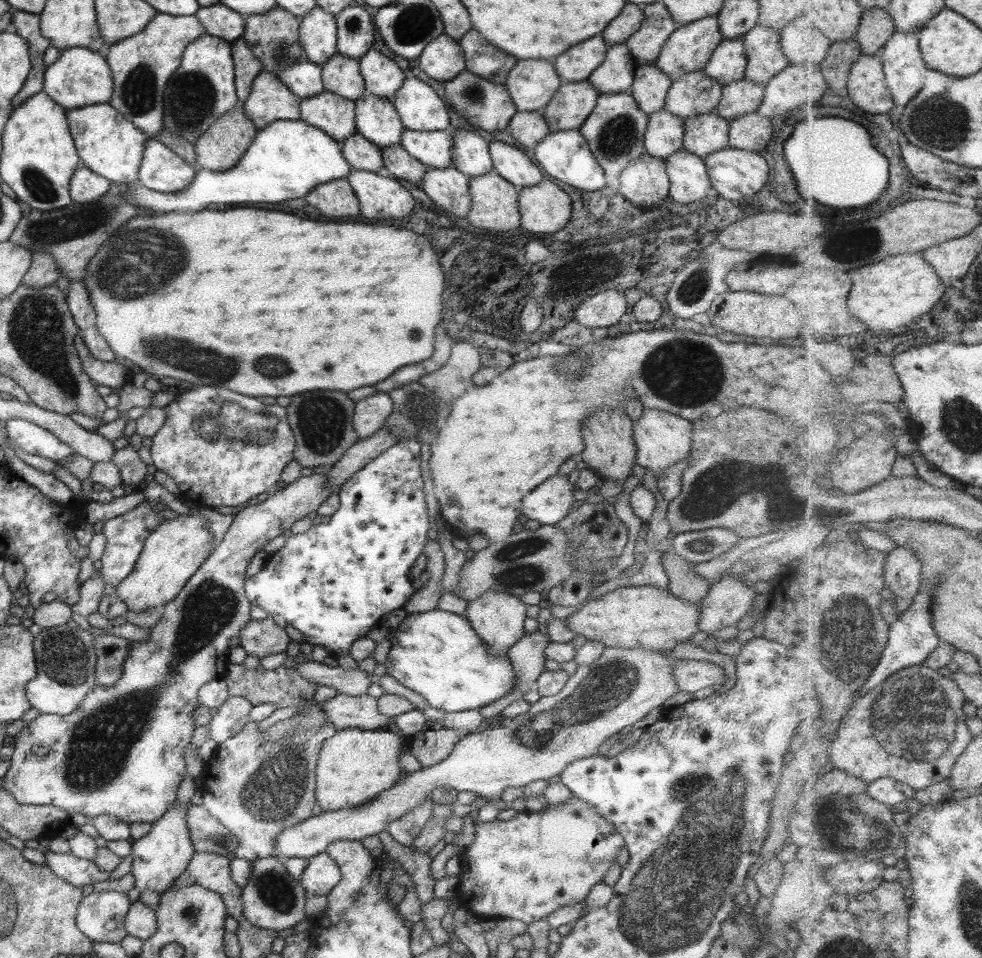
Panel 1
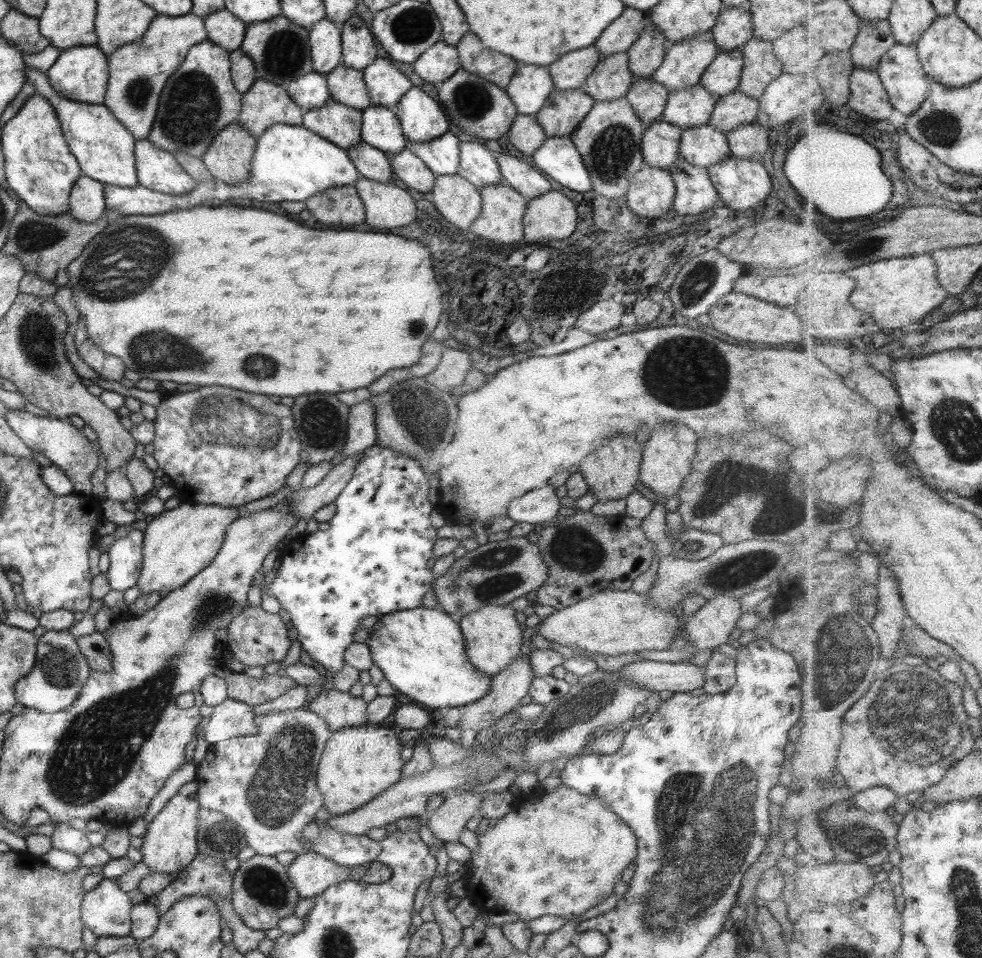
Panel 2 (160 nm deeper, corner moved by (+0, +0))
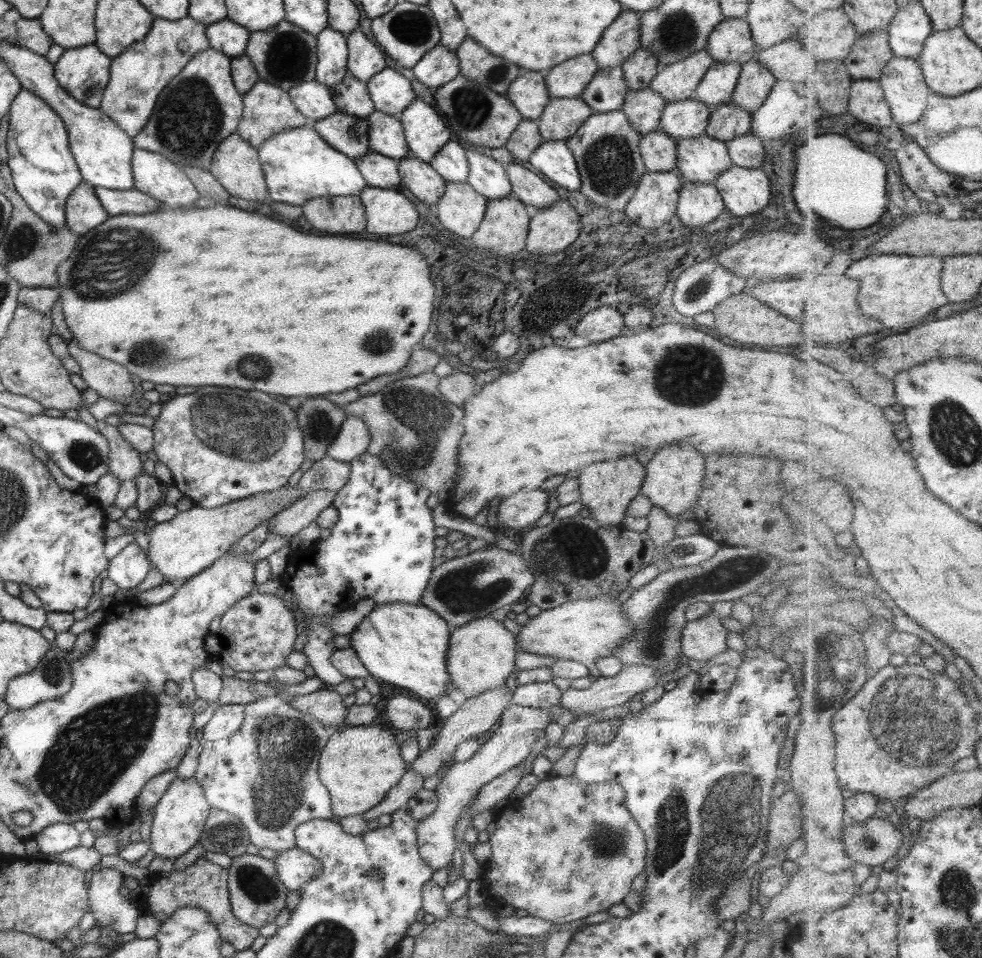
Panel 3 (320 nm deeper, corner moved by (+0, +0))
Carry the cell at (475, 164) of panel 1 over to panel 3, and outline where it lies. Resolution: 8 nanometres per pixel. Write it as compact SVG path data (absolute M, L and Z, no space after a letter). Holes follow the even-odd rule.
M466 150L466 157L469 163L466 183L475 192L489 201L510 195L512 190L504 169L505 163L477 151Z

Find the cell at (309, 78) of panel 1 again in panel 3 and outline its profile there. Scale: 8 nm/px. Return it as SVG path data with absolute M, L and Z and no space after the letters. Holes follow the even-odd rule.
M315 79L295 85L288 90L290 101L308 123L327 118L337 110L331 100L329 88Z

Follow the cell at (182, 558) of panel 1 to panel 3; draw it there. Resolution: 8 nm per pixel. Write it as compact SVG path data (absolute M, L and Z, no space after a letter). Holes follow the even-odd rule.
M283 485L279 490L259 493L217 508L206 509L193 505L190 509L177 512L167 522L151 523L148 549L145 553L147 562L167 580L177 584L184 582L209 568L255 526L268 521L303 496L297 485Z

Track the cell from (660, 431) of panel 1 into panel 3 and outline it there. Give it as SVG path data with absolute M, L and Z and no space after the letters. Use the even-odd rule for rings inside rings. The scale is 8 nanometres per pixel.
M673 444L659 449L657 454L644 466L644 480L639 495L649 499L667 513L667 516L684 517L687 510L699 497L699 487L703 483L704 457L687 444Z

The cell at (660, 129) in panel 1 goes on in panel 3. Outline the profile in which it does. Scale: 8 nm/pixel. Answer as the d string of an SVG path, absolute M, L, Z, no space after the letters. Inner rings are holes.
M659 130L640 137L638 153L647 171L673 171L676 168L676 139Z

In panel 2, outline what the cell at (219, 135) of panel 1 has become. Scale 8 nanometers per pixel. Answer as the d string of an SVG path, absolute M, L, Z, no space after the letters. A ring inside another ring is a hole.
M238 122L228 124L211 141L209 148L204 152L201 160L212 178L216 178L225 184L243 184L250 175L251 159L255 152L256 139L245 128L241 128Z

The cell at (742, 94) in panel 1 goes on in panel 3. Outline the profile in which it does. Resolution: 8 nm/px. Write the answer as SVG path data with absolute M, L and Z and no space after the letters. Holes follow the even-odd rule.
M731 101L710 109L708 123L704 130L706 136L724 143L749 132L750 113L735 106Z

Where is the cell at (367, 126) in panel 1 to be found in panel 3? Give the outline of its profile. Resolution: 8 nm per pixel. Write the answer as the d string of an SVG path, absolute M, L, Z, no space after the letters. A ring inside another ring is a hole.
M374 110L365 119L371 151L396 161L409 154L398 116Z

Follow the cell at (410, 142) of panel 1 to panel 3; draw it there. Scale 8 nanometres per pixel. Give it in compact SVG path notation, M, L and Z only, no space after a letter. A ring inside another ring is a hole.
M454 138L432 156L429 166L446 182L463 183L468 177L466 150Z

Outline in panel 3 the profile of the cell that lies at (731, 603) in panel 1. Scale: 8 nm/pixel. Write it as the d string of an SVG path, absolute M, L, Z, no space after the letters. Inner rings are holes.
M712 609L701 618L686 621L680 638L682 659L696 660L698 663L721 654L725 649L727 630L719 623Z

